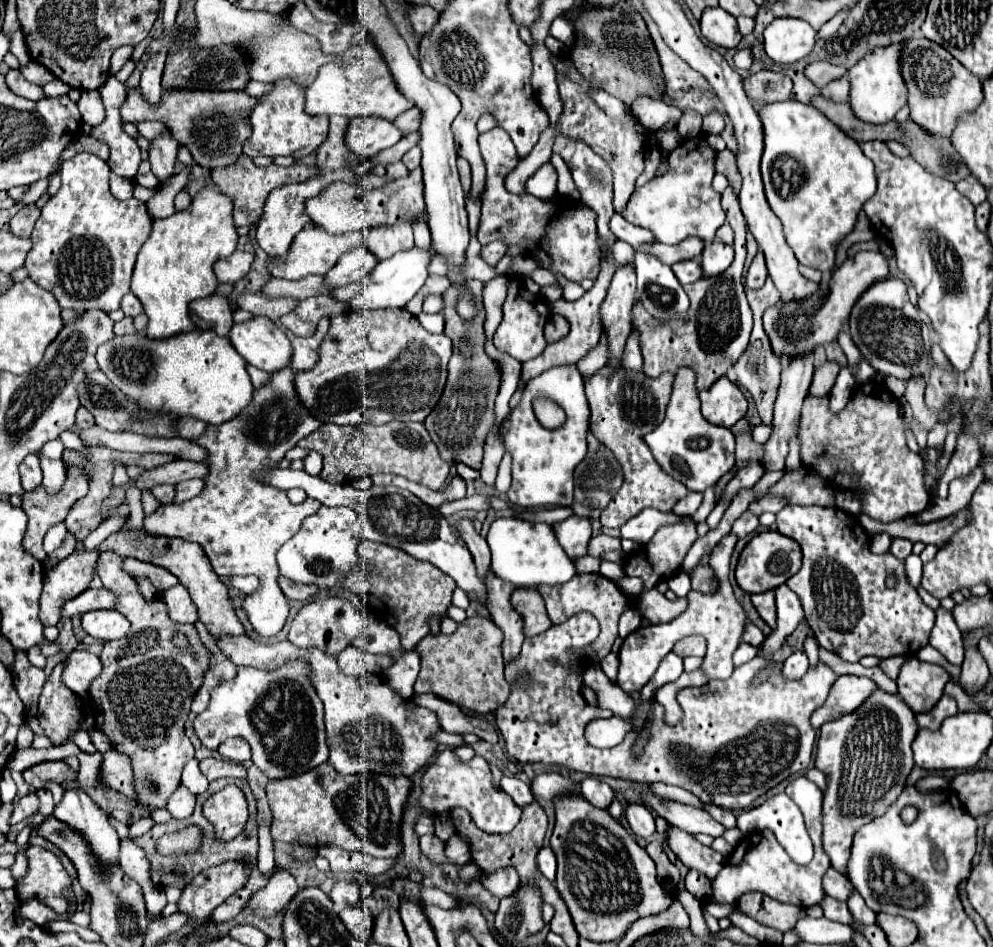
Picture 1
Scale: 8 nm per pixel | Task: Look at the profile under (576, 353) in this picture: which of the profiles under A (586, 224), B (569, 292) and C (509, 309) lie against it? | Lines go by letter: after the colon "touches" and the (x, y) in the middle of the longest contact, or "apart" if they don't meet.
A: touches (599, 269)
B: touches (575, 300)
C: touches (538, 355)

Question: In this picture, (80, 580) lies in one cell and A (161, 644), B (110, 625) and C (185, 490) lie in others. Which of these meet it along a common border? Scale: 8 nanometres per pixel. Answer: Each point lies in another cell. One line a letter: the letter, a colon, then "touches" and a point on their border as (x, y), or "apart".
A: touches (97, 561)
B: apart
C: apart

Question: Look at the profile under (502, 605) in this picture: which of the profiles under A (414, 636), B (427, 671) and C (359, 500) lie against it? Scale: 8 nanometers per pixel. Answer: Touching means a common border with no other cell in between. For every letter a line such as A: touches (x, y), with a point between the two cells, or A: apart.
A: apart
B: touches (502, 638)
C: touches (486, 591)

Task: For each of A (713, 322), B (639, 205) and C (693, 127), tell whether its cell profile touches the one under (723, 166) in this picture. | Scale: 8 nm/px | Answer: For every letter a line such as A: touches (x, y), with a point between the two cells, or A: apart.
A: touches (733, 187)
B: touches (714, 162)
C: apart

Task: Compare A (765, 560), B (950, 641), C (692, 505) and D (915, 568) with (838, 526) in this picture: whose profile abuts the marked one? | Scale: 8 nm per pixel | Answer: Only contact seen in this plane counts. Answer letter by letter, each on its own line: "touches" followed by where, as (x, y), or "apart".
A: touches (800, 550)
B: touches (932, 625)
C: apart
D: touches (907, 578)

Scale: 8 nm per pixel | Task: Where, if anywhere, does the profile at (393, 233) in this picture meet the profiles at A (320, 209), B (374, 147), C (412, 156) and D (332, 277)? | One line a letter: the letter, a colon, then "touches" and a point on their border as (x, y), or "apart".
A: touches (388, 225)
B: apart
C: apart
D: touches (371, 252)

